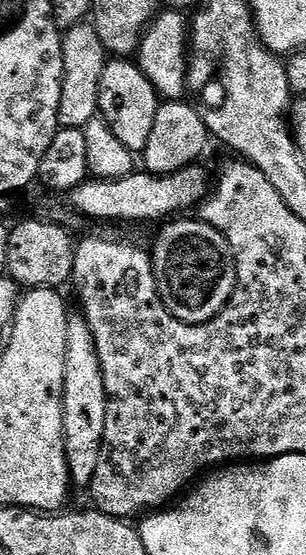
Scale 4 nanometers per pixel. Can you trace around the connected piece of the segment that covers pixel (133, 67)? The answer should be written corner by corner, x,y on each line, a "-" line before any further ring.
112,58
105,63
100,83
99,115
110,126
110,130
114,130
118,142
122,142
122,146
126,146
133,154
143,153
146,142
150,142
150,130
154,130
154,118
158,114
161,103
161,97
156,95
150,78
146,78
139,63
128,58

